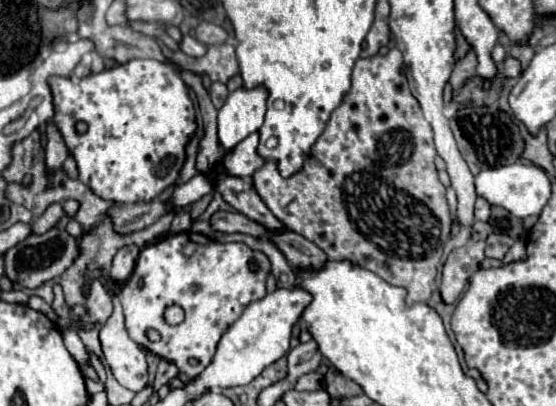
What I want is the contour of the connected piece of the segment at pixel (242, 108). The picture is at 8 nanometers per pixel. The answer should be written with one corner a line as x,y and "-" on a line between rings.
263,87
237,89
227,97
217,121
223,153
231,153
245,137
259,131
265,117
265,101
267,91

